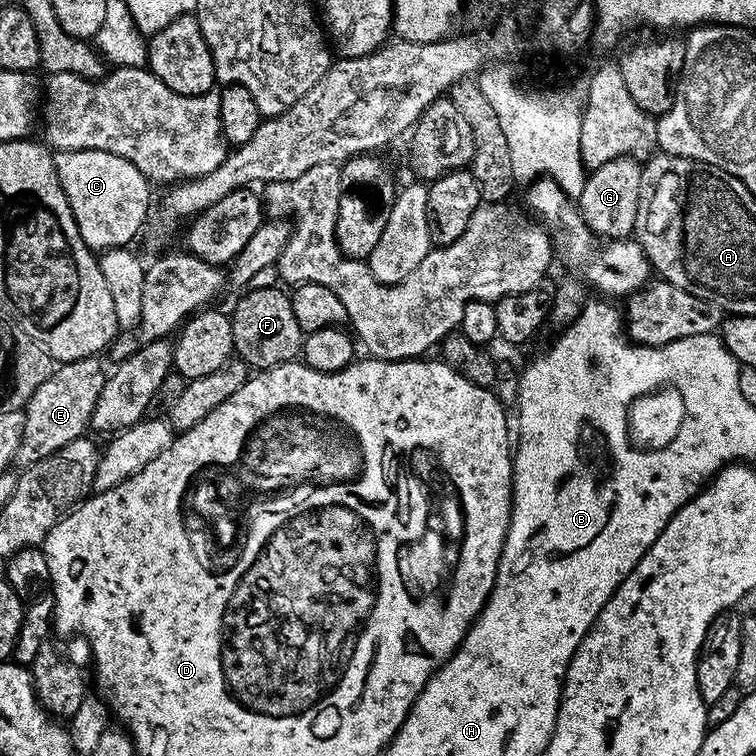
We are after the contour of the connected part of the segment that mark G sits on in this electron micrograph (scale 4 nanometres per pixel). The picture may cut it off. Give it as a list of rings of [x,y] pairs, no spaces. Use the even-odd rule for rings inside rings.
[[[627,156],[602,166],[585,179],[584,189],[578,198],[578,207],[580,217],[586,222],[593,237],[600,239],[601,236],[601,241],[604,242],[632,240],[635,237],[638,206],[645,191],[644,172],[640,168],[643,168],[641,161],[631,160]]]

